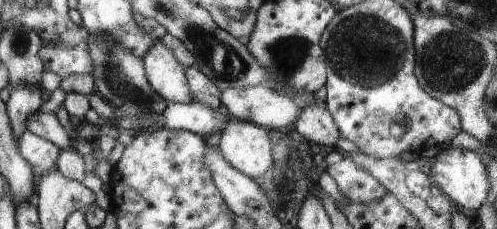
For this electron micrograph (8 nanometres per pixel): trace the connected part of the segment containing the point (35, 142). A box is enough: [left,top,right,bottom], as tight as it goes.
[18,131,60,188]

